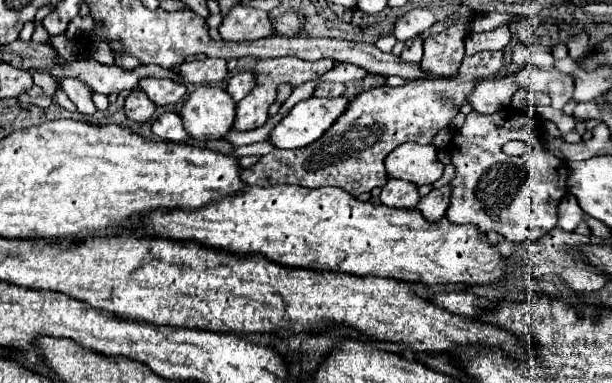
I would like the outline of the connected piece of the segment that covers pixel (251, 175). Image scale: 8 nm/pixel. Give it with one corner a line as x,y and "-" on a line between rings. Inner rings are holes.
480,51
476,55
466,55
460,71
452,77
434,77
434,79
410,79
402,87
390,87
382,85
370,91
360,93
354,99
354,105
346,109
346,113
336,121
334,129
322,137
322,141
314,141
314,145
306,145
302,149
274,149
272,153
264,155
258,159
256,165
250,169
242,171
242,179
248,185
260,185
260,187
270,187
270,185
300,185
300,187
324,187
324,185
334,185
350,195
358,197
366,191
372,191
374,187
384,187
388,181
388,173
384,167
384,159
388,153
392,153
398,145
406,141
416,141
416,143
432,143
438,131
446,129
450,121
458,115
460,107
468,99
468,95
476,89
476,85
484,79
492,79
504,65
504,51

